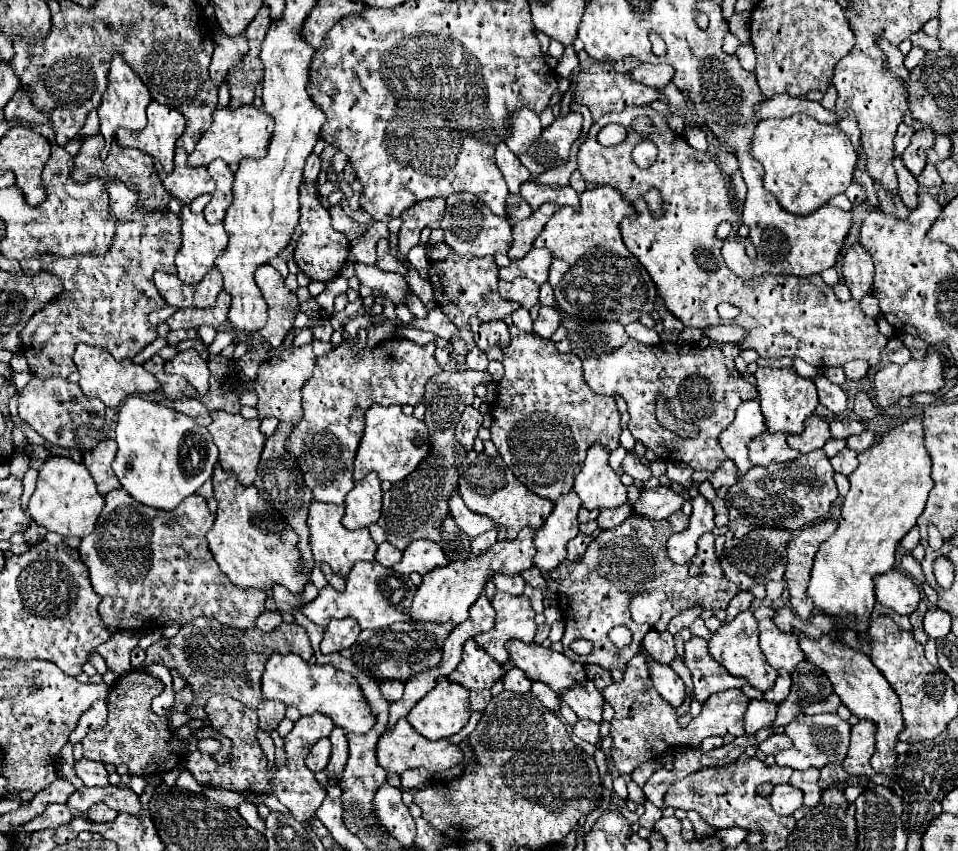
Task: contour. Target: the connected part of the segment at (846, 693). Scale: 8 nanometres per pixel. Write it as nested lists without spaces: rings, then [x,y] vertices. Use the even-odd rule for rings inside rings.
[[[799,634],[799,642],[801,642],[801,650],[807,656],[807,662],[815,662],[815,666],[825,670],[825,674],[829,676],[841,702],[857,718],[871,720],[875,724],[875,728],[877,728],[877,732],[875,732],[875,754],[871,756],[871,766],[881,774],[893,776],[895,760],[897,760],[895,744],[897,744],[899,732],[903,730],[901,706],[899,706],[899,698],[897,698],[895,690],[889,686],[885,676],[875,668],[875,664],[863,652],[857,652],[845,644],[835,644],[831,638],[811,640],[811,638]]]

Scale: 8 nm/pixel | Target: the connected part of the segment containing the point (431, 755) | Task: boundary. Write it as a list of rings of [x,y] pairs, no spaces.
[[[401,718],[395,724],[395,730],[387,730],[377,744],[377,760],[379,766],[383,766],[387,772],[405,772],[411,768],[425,768],[433,774],[449,770],[453,766],[457,766],[459,762],[463,762],[463,748],[459,744],[453,744],[449,738],[441,738],[441,740],[427,740],[421,734],[415,734],[415,730],[411,730],[409,722],[405,718]]]

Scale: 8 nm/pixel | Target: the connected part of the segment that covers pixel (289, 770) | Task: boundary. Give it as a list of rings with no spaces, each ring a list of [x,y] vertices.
[[[225,694],[211,696],[205,704],[205,712],[207,712],[207,718],[211,722],[211,728],[217,730],[221,736],[227,736],[233,742],[233,746],[231,746],[231,756],[229,756],[227,764],[217,764],[209,754],[199,752],[199,750],[195,750],[187,758],[185,768],[195,776],[195,780],[199,784],[221,786],[221,788],[227,788],[227,790],[233,790],[239,794],[243,794],[243,792],[275,794],[279,798],[279,802],[291,812],[291,816],[297,822],[307,822],[311,818],[315,818],[315,812],[321,806],[321,802],[325,800],[327,790],[325,790],[325,786],[321,786],[315,780],[315,774],[307,770],[305,758],[317,740],[327,738],[331,734],[331,730],[333,730],[331,718],[327,718],[325,714],[313,714],[313,716],[299,718],[295,722],[293,730],[283,738],[283,742],[285,742],[283,750],[285,750],[287,762],[285,762],[285,766],[275,764],[275,770],[273,770],[271,766],[267,766],[267,760],[263,758],[259,742],[255,738],[259,729],[256,712],[243,706],[239,700],[225,696]]]

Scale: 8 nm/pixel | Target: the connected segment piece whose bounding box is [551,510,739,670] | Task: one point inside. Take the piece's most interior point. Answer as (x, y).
(594, 596)

